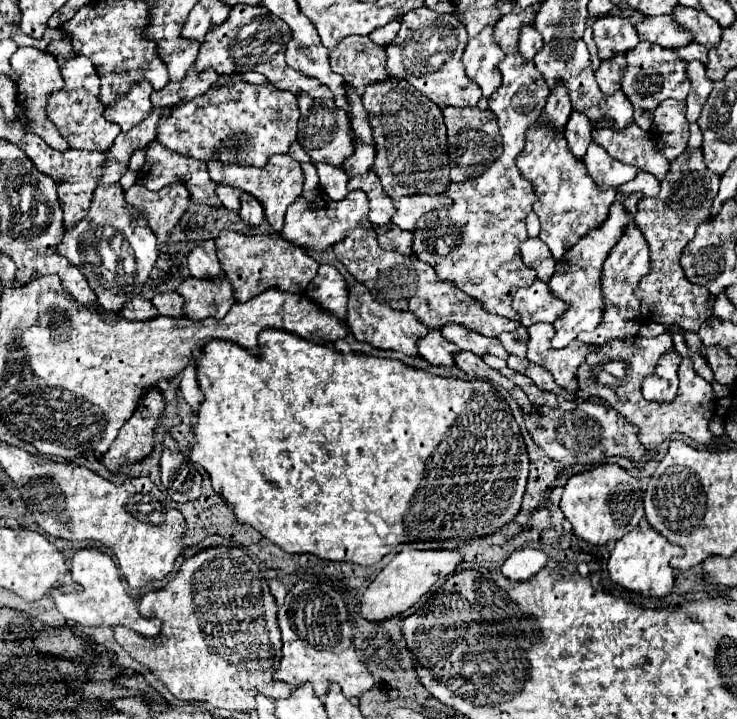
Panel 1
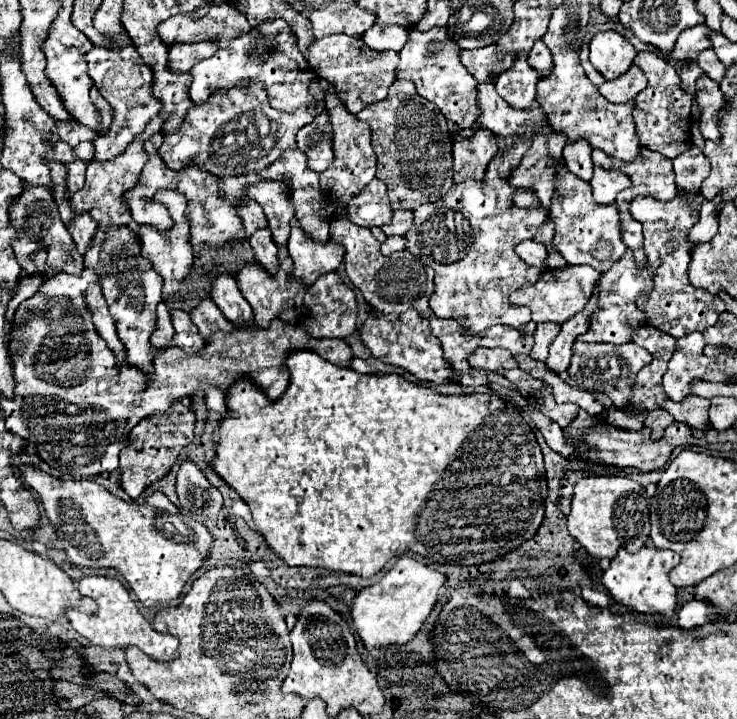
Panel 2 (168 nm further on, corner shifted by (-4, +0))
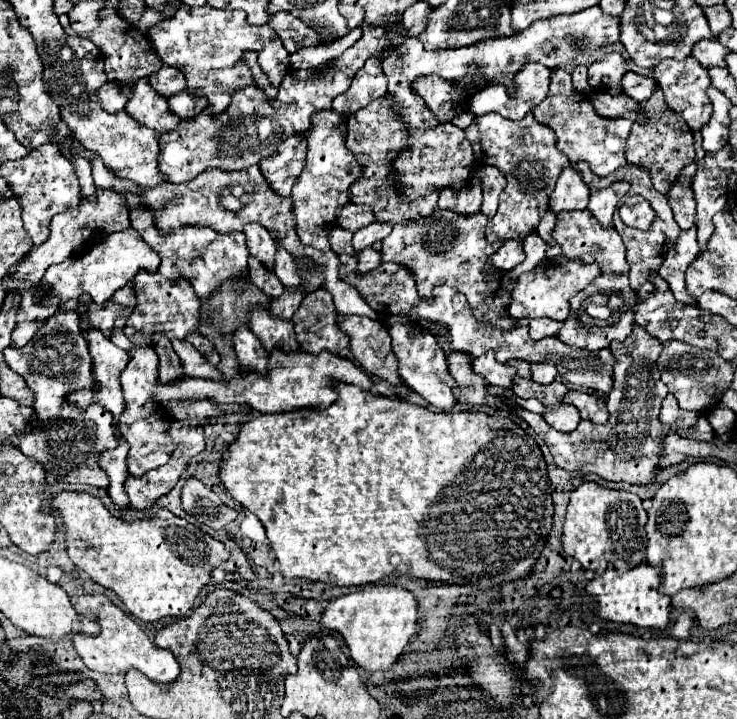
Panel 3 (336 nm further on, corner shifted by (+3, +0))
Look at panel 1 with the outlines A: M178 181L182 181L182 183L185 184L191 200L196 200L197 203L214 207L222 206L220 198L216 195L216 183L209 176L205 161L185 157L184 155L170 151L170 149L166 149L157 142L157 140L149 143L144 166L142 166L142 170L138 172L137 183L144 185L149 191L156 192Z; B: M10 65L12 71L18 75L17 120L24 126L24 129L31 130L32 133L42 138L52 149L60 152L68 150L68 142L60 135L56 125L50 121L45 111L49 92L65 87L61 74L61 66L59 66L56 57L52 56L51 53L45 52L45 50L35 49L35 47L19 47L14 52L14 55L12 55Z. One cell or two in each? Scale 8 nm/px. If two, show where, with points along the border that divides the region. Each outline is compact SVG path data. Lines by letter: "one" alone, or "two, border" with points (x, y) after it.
A: one
B: one

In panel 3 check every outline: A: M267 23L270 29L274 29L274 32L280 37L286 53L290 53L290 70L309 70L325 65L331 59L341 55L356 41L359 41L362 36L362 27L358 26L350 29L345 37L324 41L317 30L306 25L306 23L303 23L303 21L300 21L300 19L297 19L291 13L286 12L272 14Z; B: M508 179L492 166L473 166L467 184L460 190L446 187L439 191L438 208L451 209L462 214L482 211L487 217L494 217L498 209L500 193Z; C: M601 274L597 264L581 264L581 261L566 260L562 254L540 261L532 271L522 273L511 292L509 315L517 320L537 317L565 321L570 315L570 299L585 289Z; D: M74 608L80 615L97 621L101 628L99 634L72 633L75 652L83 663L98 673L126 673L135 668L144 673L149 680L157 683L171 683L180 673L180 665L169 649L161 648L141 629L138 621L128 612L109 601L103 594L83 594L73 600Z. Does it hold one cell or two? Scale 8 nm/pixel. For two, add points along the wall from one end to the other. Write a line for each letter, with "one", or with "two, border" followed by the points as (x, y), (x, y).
A: two, border (323, 42), (298, 48), (290, 54)
B: two, border (479, 167), (477, 172), (482, 188), (480, 210)
C: one
D: one

